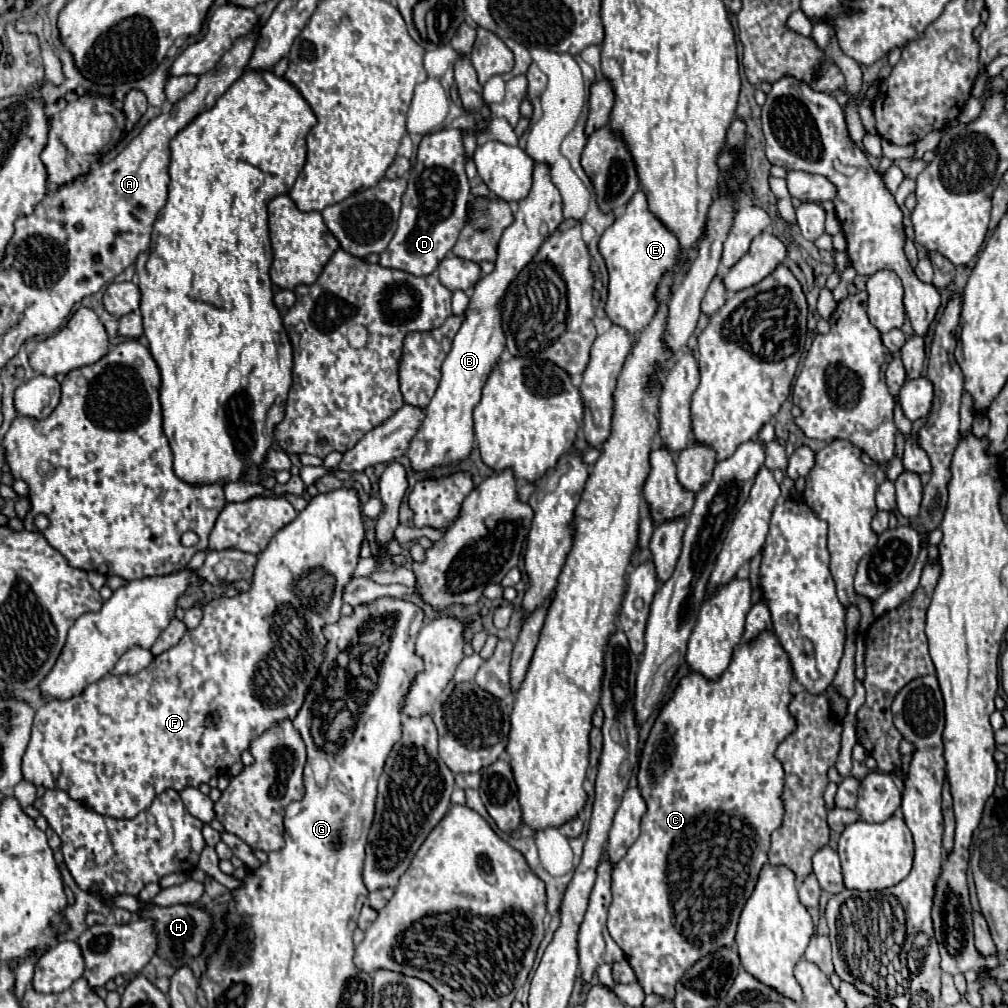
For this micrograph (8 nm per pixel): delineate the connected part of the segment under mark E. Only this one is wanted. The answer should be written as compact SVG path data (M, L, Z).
M637 190L637 194L629 200L629 206L625 206L625 212L605 230L599 242L599 252L603 254L609 270L609 298L605 306L609 320L631 334L639 334L657 314L657 286L661 278L667 272L675 272L677 276L685 274L697 246L699 242L689 250L681 248L677 236L651 214L645 192Z

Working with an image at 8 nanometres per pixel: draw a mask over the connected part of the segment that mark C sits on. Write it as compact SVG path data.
M763 630L753 640L747 640L747 642L741 642L739 646L735 646L729 668L717 680L709 680L699 672L689 672L685 678L681 678L673 696L661 708L657 720L653 722L653 728L651 728L649 738L641 752L639 774L637 774L639 790L647 804L647 812L641 818L639 838L629 848L627 856L621 858L621 862L613 870L613 882L611 882L613 902L611 902L609 920L607 920L609 934L619 944L619 948L625 952L625 958L629 960L631 968L635 970L635 976L637 976L639 984L643 986L645 994L659 994L663 998L673 998L675 982L681 978L681 974L689 966L693 966L693 962L697 962L699 958L707 956L709 952L713 952L721 946L731 946L735 940L735 928L739 922L739 914L755 888L761 868L767 864L771 832L775 828L779 828L781 820L783 820L781 790L783 790L785 772L783 772L781 762L775 758L775 750L777 750L779 742L783 742L797 726L795 718L789 714L789 708L787 708L793 698L793 694L789 690L791 680L793 680L793 668L791 668L789 654L783 650L783 646L779 644L779 638L775 636L773 630Z

